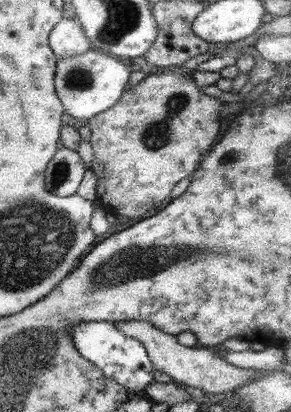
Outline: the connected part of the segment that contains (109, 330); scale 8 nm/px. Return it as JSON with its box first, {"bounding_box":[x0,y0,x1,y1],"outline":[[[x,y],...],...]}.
{"bounding_box":[72,321,153,395],"outline":[[[107,321],[80,322],[72,326],[72,343],[82,358],[100,369],[108,378],[133,390],[135,395],[143,395],[148,384],[153,381],[153,365],[144,346],[135,338],[120,333],[116,324]]]}

